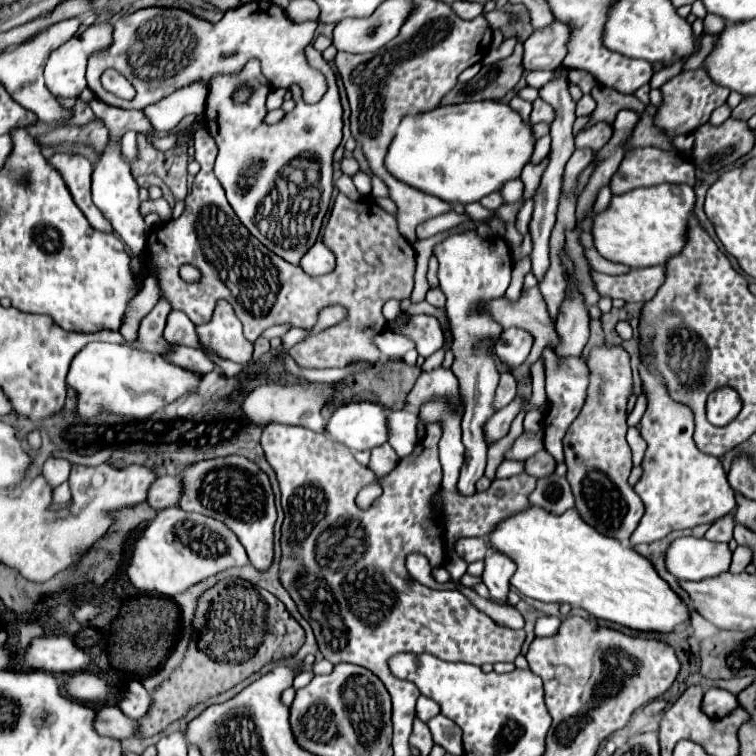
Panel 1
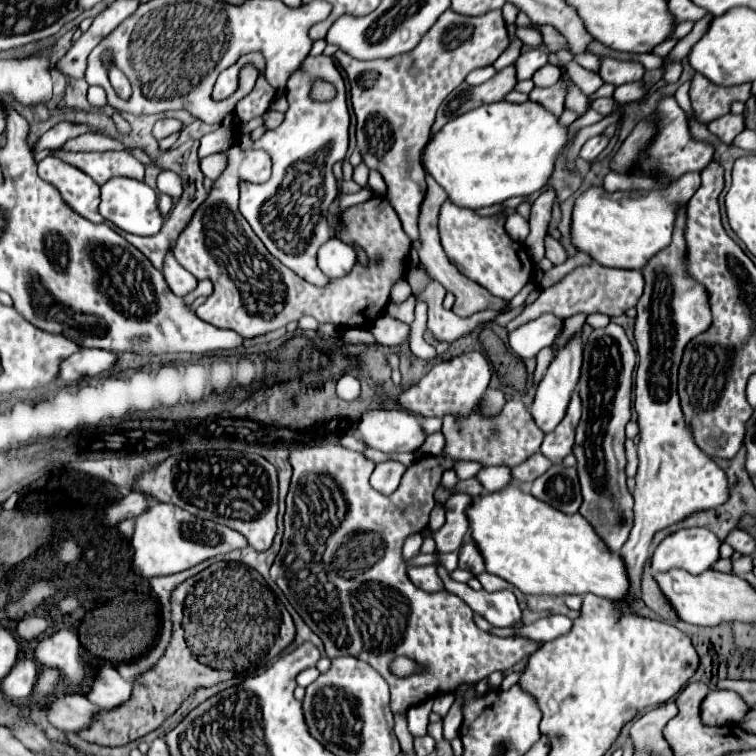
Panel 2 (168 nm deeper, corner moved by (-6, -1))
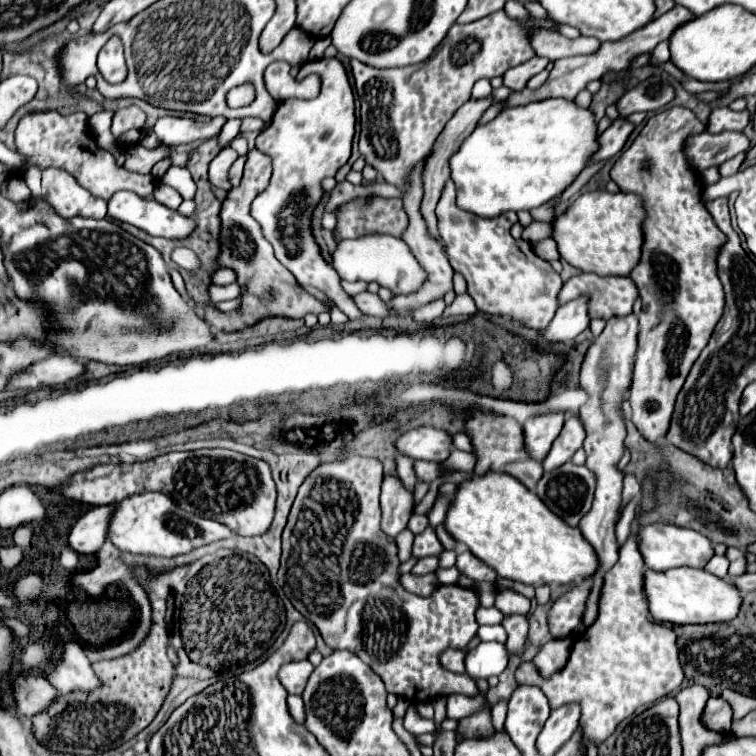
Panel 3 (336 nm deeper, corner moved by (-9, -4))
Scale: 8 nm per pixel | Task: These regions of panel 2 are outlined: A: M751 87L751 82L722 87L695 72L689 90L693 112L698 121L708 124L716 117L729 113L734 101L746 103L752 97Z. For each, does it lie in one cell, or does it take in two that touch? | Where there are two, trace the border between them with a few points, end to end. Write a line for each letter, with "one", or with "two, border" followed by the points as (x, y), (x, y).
A: one

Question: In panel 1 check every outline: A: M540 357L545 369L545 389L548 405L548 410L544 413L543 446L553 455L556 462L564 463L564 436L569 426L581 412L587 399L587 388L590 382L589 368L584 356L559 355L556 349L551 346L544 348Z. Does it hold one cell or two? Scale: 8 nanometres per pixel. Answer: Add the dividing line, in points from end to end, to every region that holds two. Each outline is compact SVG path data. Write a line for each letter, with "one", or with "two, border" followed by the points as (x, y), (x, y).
A: one

